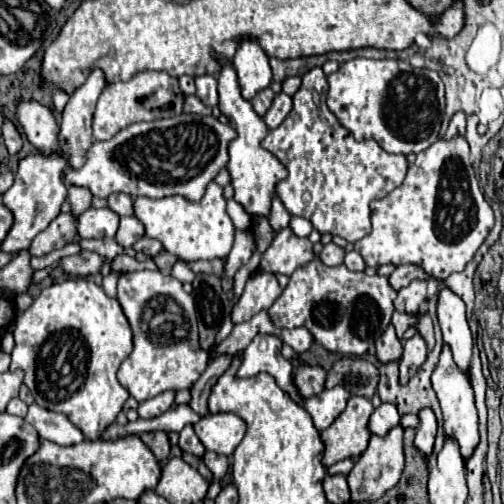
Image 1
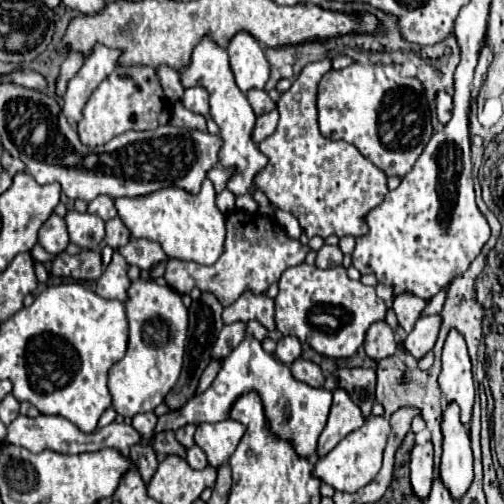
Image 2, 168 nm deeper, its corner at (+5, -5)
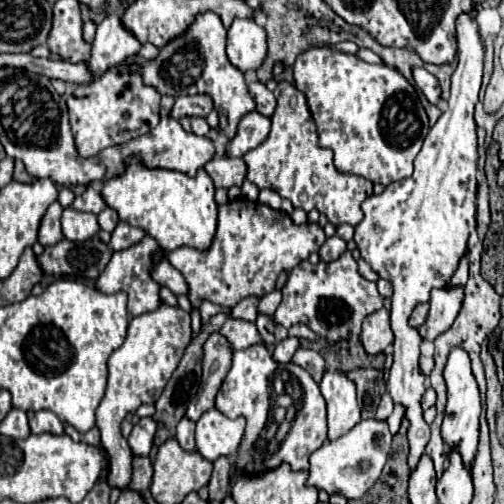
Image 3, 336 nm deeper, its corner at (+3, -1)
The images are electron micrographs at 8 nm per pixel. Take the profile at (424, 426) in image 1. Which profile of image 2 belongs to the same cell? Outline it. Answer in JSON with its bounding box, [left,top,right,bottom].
[411,443,435,501]

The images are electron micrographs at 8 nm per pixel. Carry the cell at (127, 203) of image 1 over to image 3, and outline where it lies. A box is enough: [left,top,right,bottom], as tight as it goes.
[73,187,107,213]

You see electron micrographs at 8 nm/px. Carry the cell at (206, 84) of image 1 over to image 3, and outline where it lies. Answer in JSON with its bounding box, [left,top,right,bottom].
[171,95,213,119]

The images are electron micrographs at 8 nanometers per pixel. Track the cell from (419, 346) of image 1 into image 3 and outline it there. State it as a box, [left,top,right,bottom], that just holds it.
[419,289,463,341]

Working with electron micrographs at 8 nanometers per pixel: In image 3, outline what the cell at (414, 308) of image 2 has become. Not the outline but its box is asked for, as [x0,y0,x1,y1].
[409,303,429,327]

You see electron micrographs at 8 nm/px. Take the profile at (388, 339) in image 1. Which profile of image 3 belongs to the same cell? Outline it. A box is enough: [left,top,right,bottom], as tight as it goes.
[361,309,393,355]

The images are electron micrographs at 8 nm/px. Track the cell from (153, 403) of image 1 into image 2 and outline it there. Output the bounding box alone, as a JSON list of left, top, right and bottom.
[133,413,157,445]

